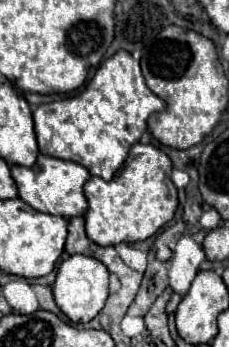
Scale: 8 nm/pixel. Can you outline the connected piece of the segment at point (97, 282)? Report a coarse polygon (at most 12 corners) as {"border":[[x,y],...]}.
{"border":[[91,256],[63,260],[59,310],[87,324],[105,306],[109,270]]}

